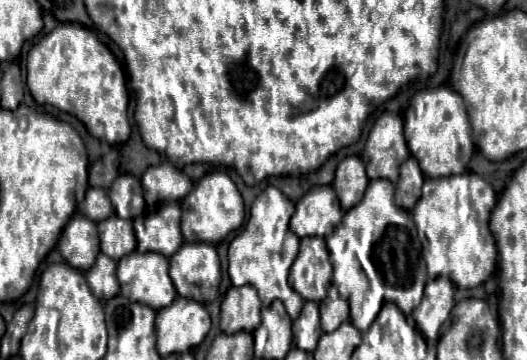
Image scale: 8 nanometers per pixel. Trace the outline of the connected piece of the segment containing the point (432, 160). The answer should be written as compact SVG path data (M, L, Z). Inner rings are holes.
M437 86L419 90L404 114L404 133L411 156L419 162L421 170L429 178L443 178L463 174L473 154L471 124L467 118L463 98L451 86Z

